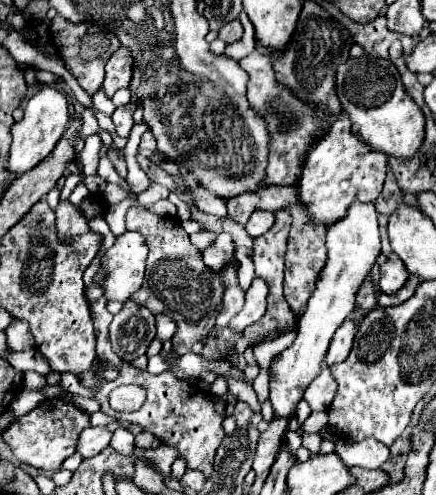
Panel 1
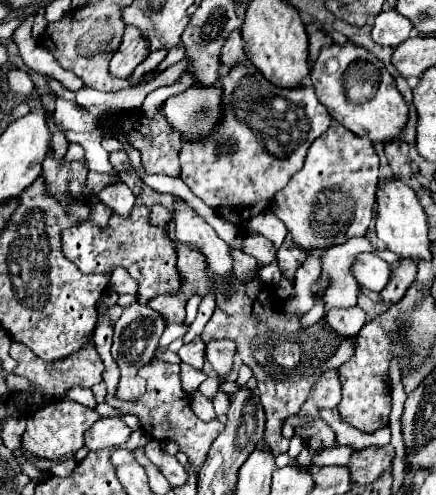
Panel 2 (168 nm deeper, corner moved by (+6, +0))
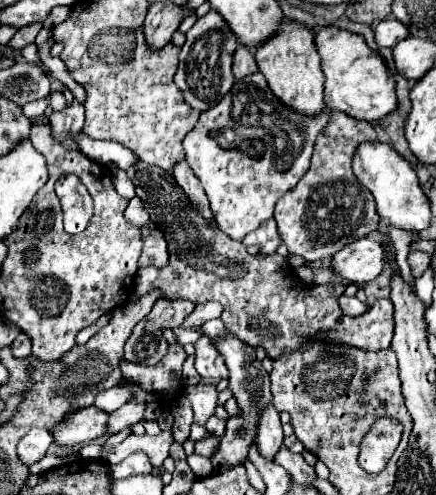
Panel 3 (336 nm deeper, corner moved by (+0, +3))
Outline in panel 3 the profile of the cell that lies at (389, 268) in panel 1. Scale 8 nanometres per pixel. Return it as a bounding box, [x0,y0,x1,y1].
[330,237,384,285]

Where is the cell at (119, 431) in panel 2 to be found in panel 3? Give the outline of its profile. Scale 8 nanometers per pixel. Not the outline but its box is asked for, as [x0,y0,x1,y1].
[108,403,146,433]

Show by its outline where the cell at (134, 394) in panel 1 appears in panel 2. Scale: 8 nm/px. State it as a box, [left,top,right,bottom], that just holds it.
[112,302,164,402]

